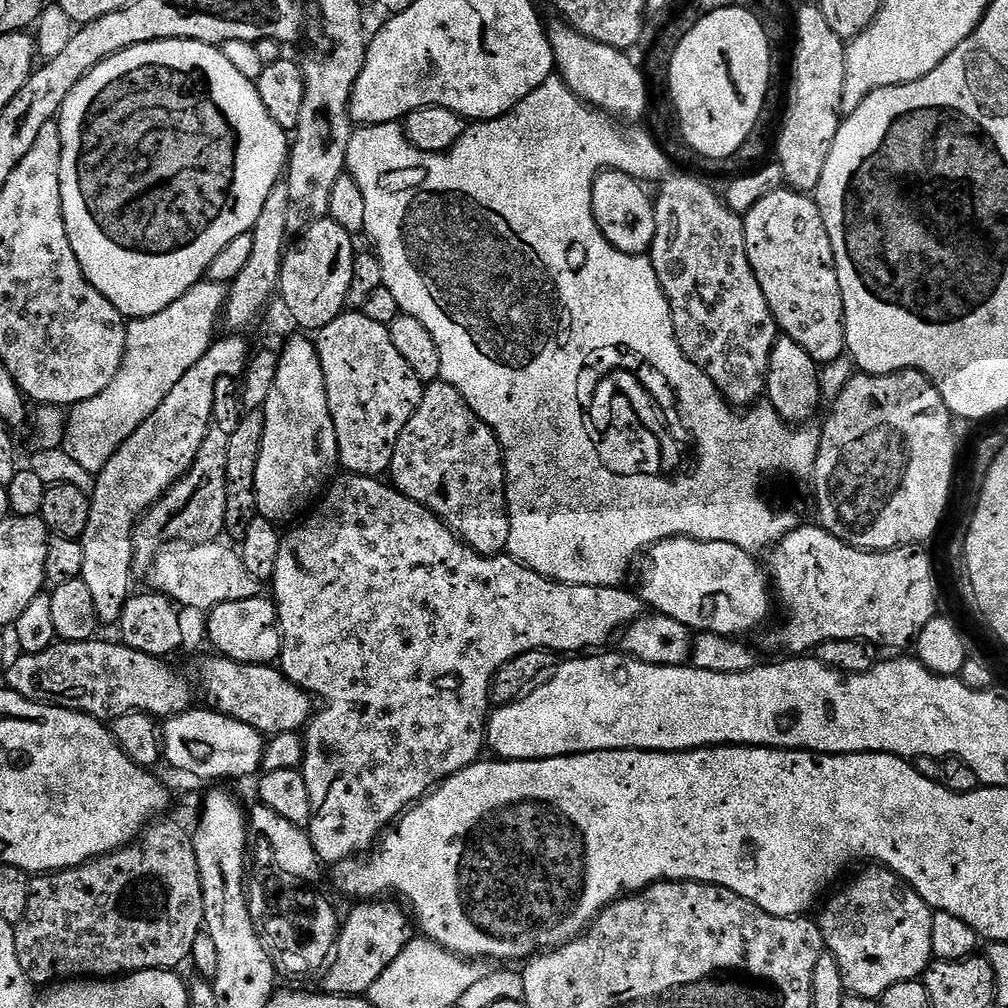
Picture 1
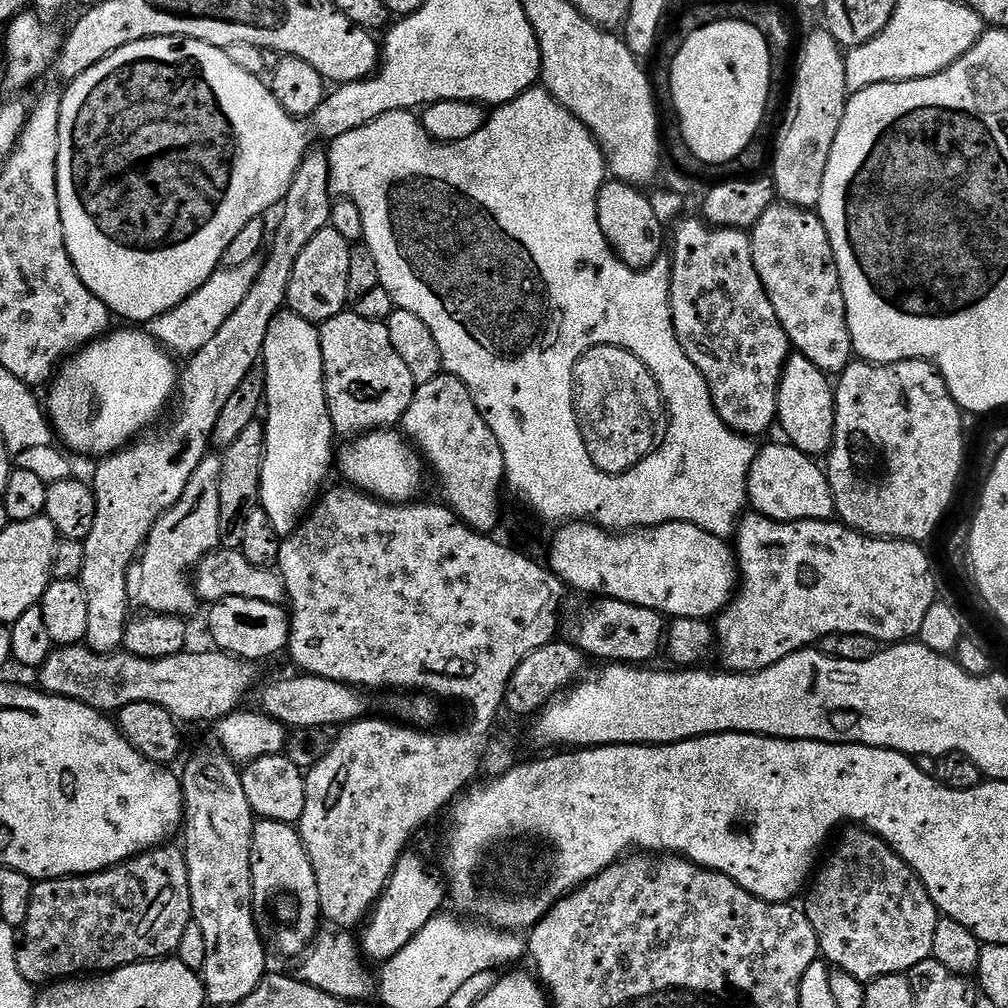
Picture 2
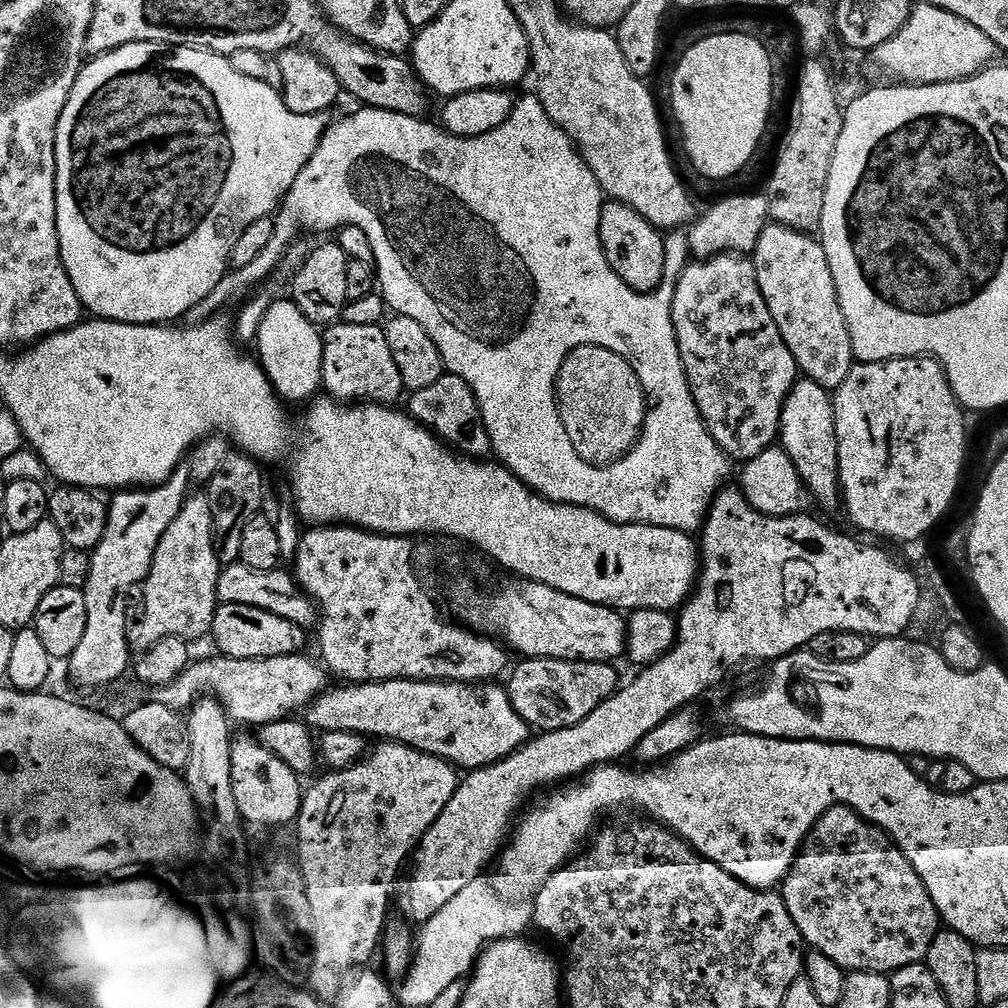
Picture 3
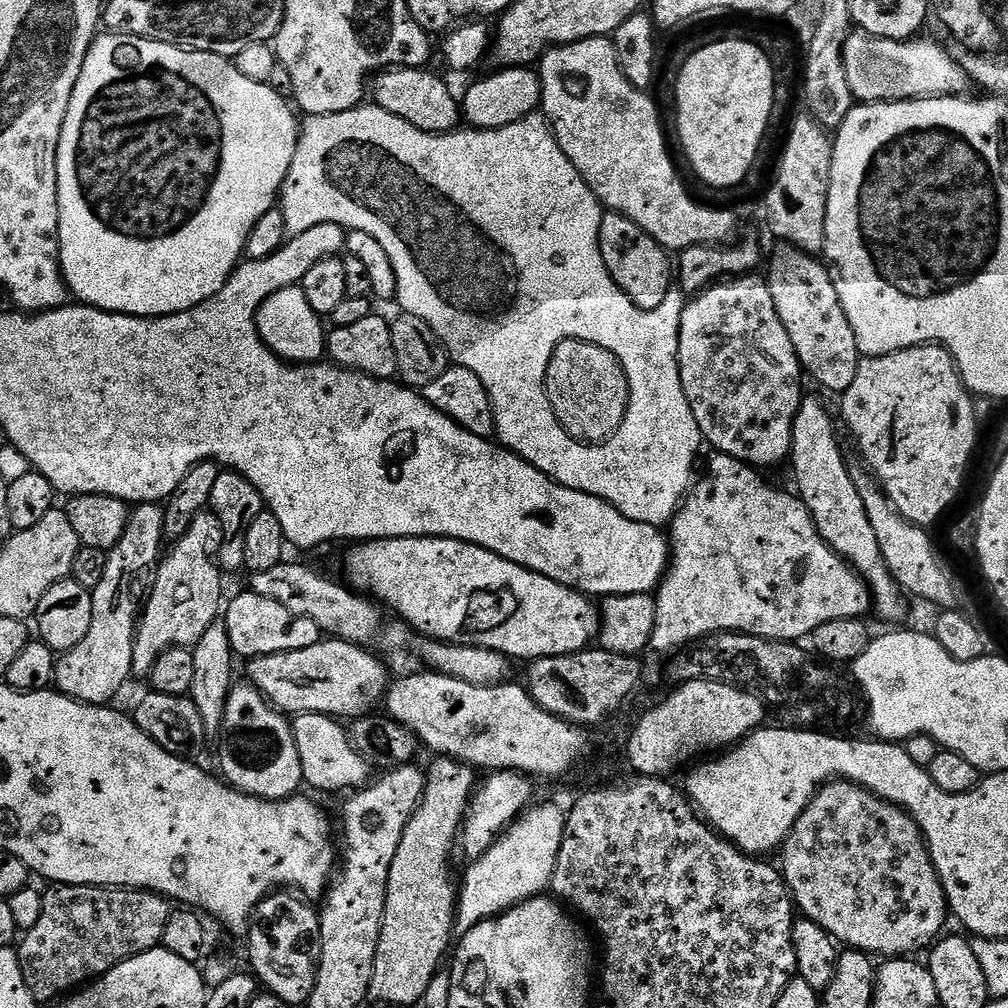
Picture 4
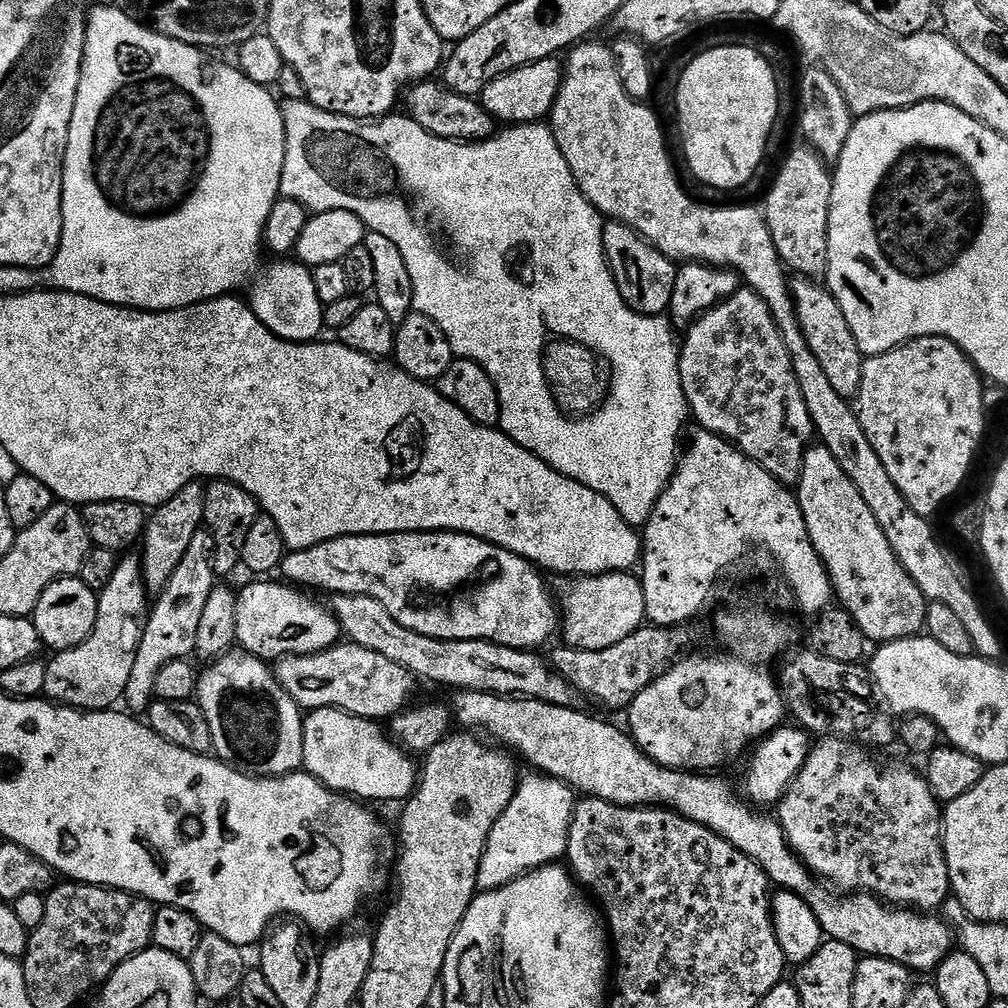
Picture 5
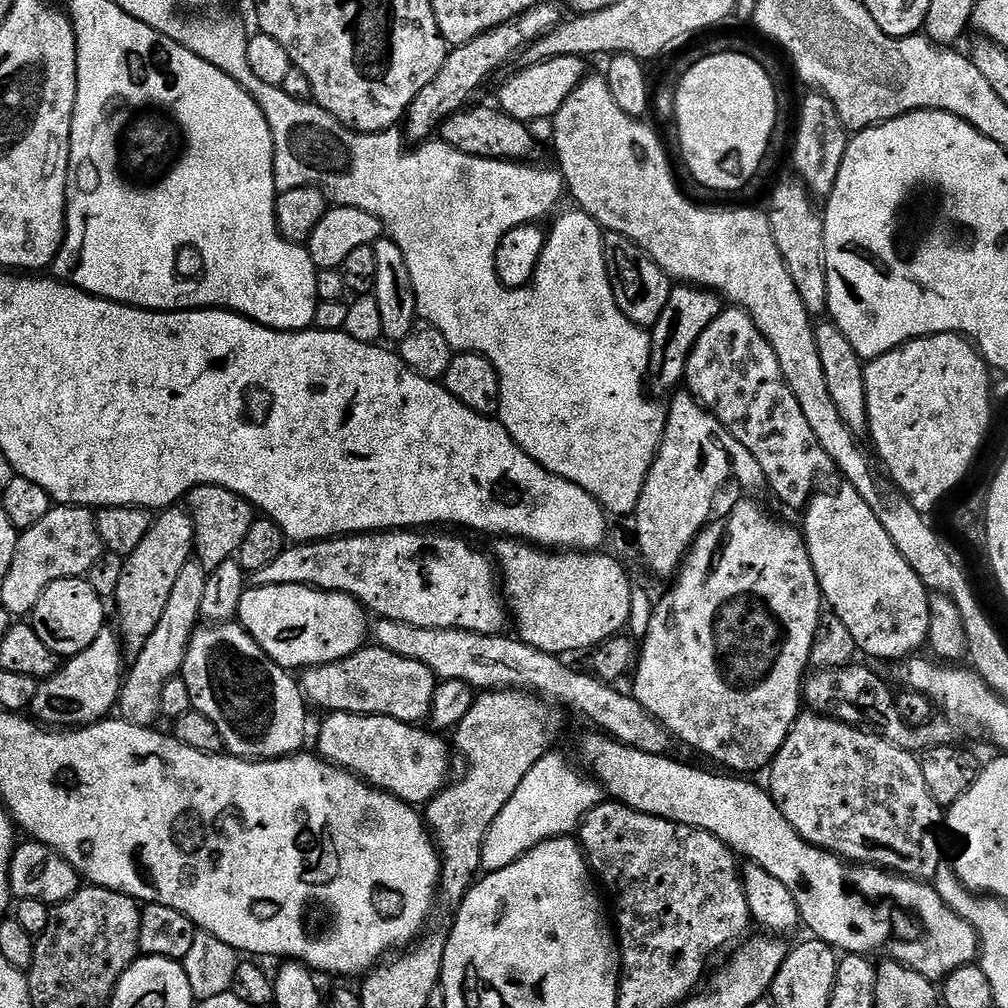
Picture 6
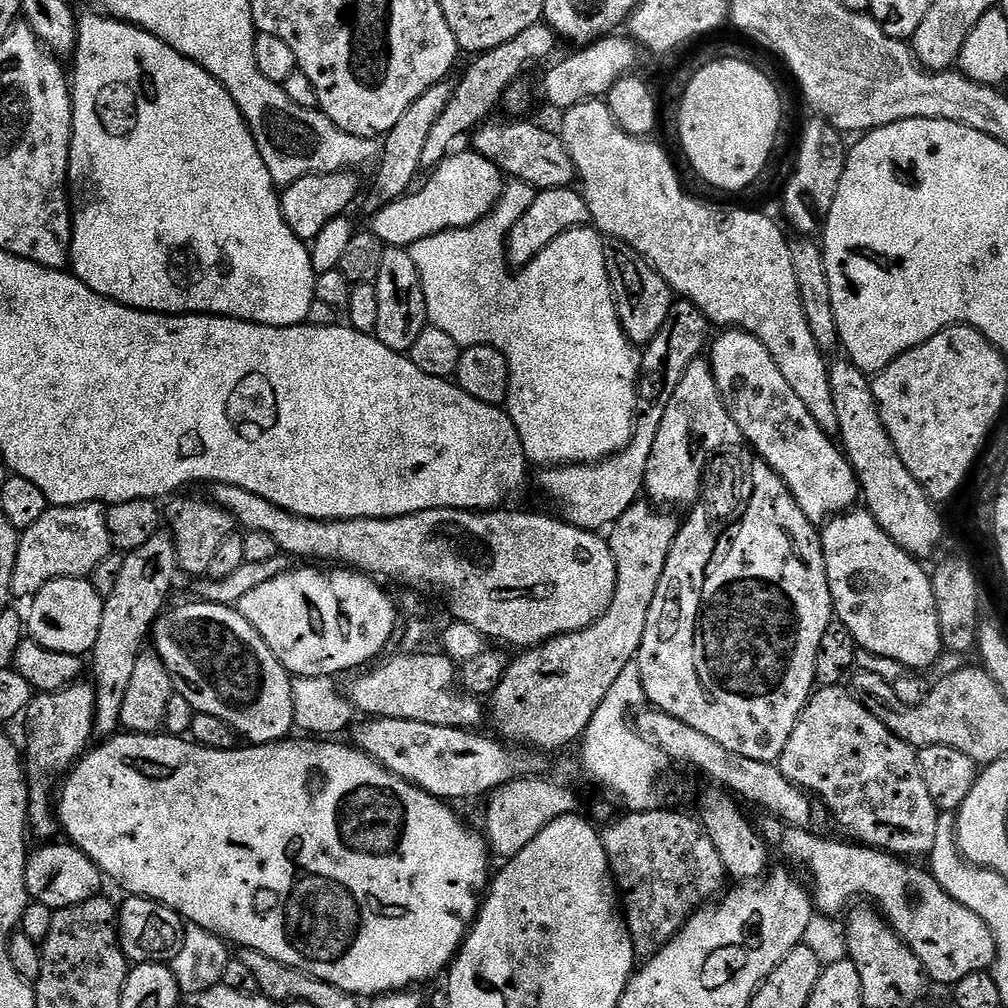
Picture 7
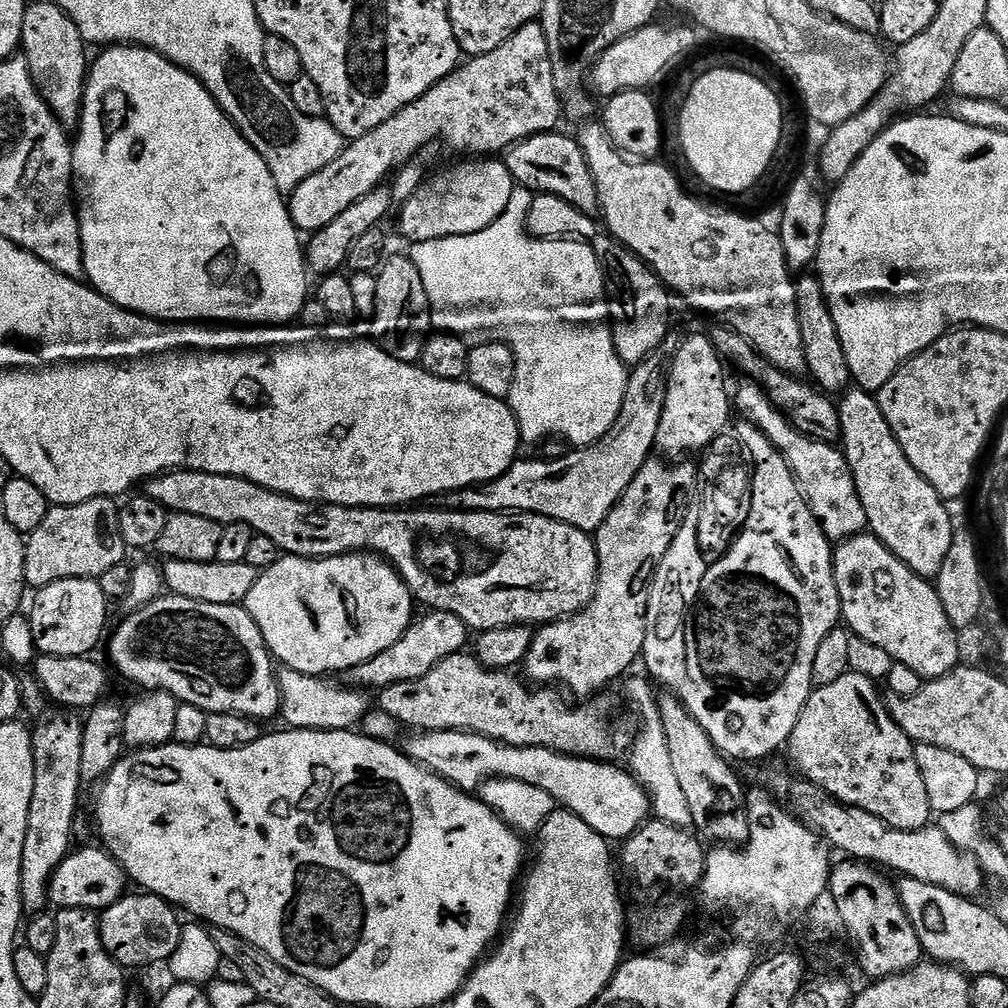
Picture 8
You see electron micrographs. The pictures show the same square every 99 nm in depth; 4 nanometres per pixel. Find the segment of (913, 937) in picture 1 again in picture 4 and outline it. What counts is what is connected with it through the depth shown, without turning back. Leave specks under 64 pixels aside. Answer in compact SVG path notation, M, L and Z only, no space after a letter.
M839 778L825 784L806 806L806 810L802 810L798 822L794 822L792 833L785 838L782 845L783 852L782 875L795 907L799 911L801 908L804 911L801 913L807 919L812 920L818 926L822 926L822 930L829 932L833 940L849 949L866 952L876 958L908 958L916 954L919 948L925 947L924 949L927 949L945 931L945 929L943 930L944 923L950 920L950 909L944 887L940 881L940 876L936 873L932 856L928 852L928 844L924 841L924 836L920 832L920 827L916 824L916 819L903 808L876 796L870 789L863 788L860 784L853 784L850 780Z

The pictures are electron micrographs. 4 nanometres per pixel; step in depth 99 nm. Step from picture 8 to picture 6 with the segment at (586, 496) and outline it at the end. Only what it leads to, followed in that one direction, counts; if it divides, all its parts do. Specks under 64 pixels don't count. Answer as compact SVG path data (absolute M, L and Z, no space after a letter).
M677 283L671 291L670 298L666 298L666 310L662 310L658 322L650 332L652 338L650 388L651 391L653 388L657 392L655 393L657 397L664 395L667 397L685 383L688 374L688 359L698 338L702 338L706 326L710 326L710 322L714 322L714 318L718 318L726 307L725 301L707 288Z

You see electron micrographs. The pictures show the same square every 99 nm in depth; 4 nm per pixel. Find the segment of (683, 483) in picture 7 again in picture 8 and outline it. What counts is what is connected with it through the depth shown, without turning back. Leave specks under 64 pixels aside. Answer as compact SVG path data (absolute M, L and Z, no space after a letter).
M704 334L704 336L684 336L680 341L678 350L674 354L672 359L672 365L668 371L668 385L666 386L666 406L662 406L662 422L658 422L658 434L656 435L656 448L659 449L665 457L668 458L684 458L687 452L700 452L703 453L717 438L719 438L724 431L729 427L730 421L733 419L731 416L734 416L734 404L730 399L730 388L728 392L728 380L724 377L724 368L726 369L725 361L720 359L718 350L714 346L711 335Z

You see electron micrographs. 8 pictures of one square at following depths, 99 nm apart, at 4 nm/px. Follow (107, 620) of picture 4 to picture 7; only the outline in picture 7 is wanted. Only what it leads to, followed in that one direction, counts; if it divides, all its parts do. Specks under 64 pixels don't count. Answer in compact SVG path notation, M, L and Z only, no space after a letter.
M77 682L57 692L33 695L28 704L28 752L26 748L26 779L28 781L28 830L40 842L52 842L61 831L58 804L54 797L58 785L72 771L77 760L89 751L96 727L96 690L91 683Z

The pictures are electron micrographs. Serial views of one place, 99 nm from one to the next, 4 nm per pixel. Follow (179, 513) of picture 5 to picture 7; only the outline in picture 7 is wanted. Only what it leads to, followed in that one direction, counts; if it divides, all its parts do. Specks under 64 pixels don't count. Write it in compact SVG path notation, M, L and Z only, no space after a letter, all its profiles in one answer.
M167 530L154 534L154 538L146 542L146 546L138 546L138 550L124 556L122 574L118 574L118 586L114 586L114 594L105 599L98 642L90 653L90 674L92 672L96 678L94 726L97 737L111 738L121 731L122 705L134 675L134 666L149 639L152 625L165 611L164 603L172 592L172 583L175 582L176 576L178 577L176 551L172 533Z

